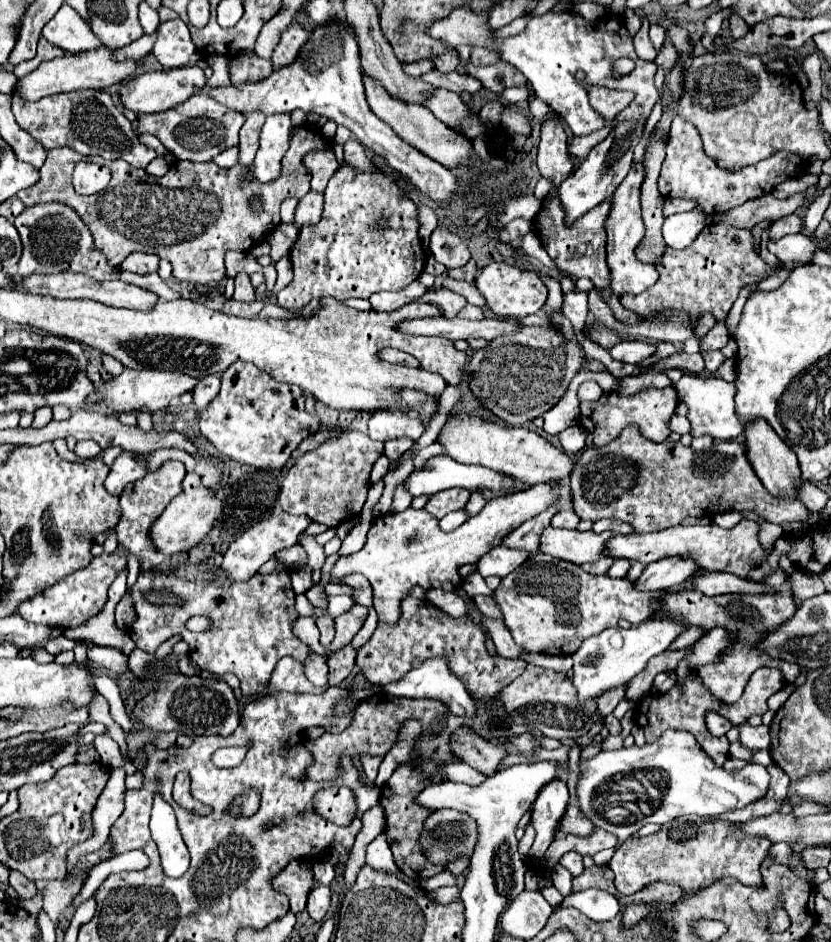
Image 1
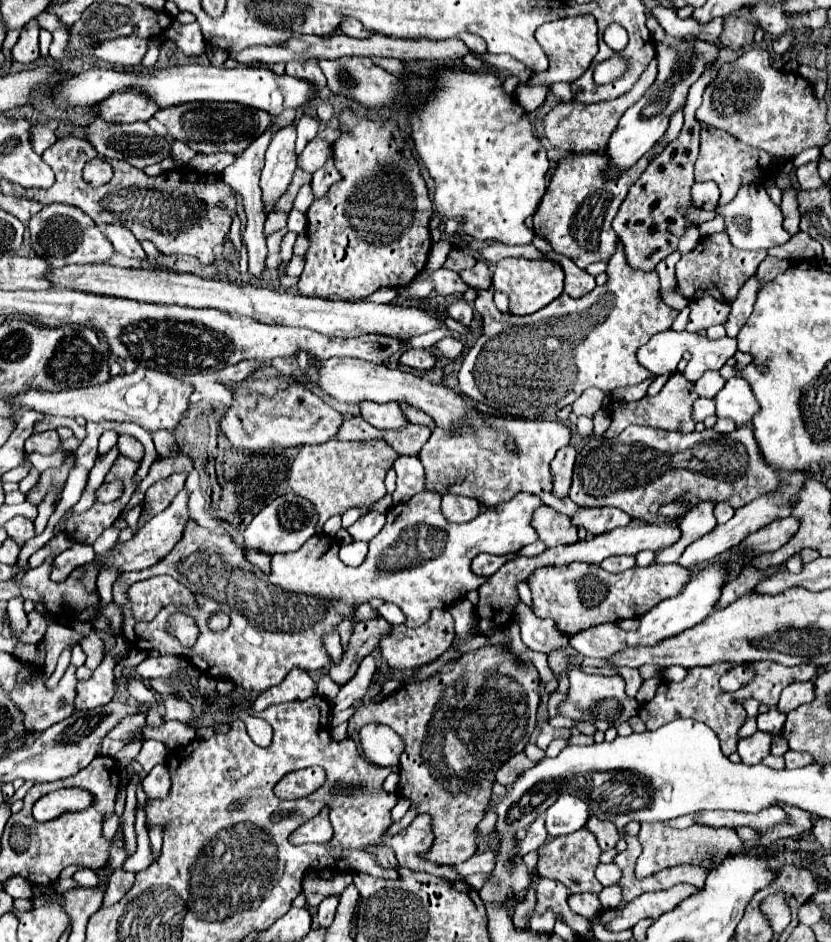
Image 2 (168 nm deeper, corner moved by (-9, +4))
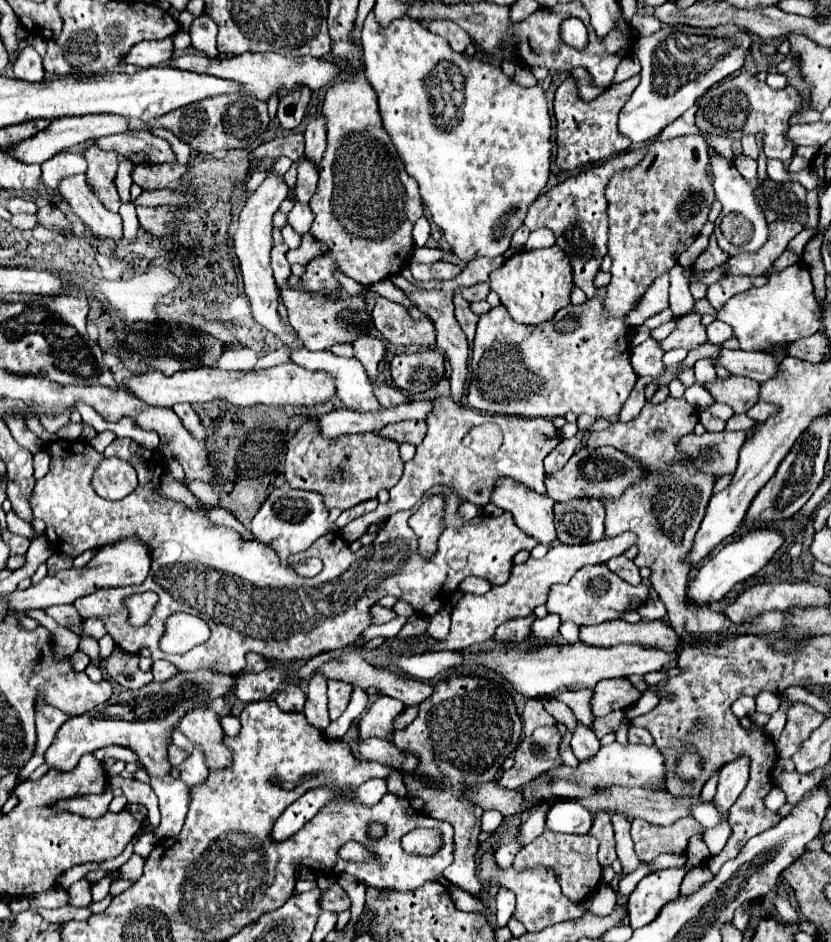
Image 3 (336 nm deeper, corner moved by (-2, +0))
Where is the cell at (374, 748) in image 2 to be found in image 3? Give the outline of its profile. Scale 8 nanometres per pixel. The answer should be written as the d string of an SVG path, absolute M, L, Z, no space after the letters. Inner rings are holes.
M381 695L375 699L375 703L365 711L365 715L359 719L359 739L371 739L379 737L385 741L393 741L393 719L405 709L405 705L393 697Z

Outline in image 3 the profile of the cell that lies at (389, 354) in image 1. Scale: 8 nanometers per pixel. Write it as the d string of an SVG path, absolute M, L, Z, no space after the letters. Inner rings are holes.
M437 349L401 353L391 361L395 385L407 393L421 393L435 387L443 377L443 355Z

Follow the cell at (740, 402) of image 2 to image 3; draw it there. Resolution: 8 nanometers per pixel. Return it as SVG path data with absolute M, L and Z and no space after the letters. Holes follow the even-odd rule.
M757 401L749 411L747 411L747 415L751 417L751 419L755 419L757 423L763 423L769 415L773 415L775 413L775 407L771 405L771 403L763 403L763 401Z

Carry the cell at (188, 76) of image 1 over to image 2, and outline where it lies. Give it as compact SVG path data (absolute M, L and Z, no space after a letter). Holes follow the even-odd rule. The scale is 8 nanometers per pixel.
M122 91L100 103L96 115L106 123L134 123L148 121L158 107L138 91Z

